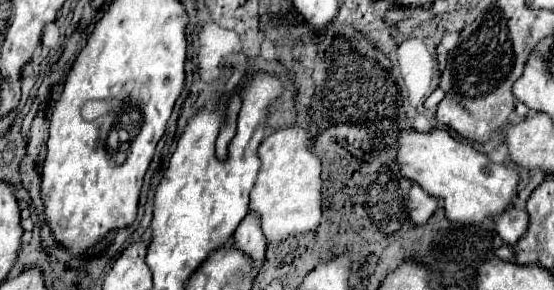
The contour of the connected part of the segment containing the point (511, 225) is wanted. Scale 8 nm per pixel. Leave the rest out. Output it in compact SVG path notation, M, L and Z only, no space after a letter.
M512 207L508 209L508 213L502 213L496 219L496 231L508 245L514 245L526 233L526 227L528 227L528 215L524 209Z

